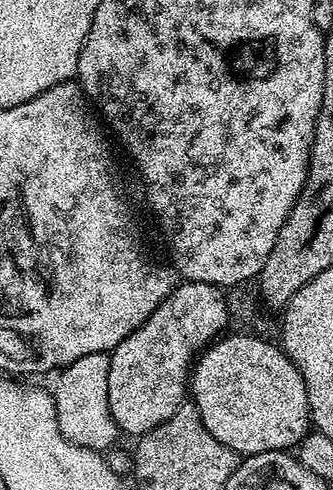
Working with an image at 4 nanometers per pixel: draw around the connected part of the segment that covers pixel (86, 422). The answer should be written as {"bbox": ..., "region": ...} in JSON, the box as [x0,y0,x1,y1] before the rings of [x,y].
{"bbox":[52,354,120,453],"region":[[[109,354],[86,355],[76,360],[75,363],[65,366],[57,374],[59,377],[56,385],[52,387],[60,433],[64,435],[66,441],[72,442],[73,445],[88,447],[89,450],[101,453],[109,450],[112,447],[110,445],[120,435],[118,425],[112,419],[111,411],[108,408],[109,370]]]}

